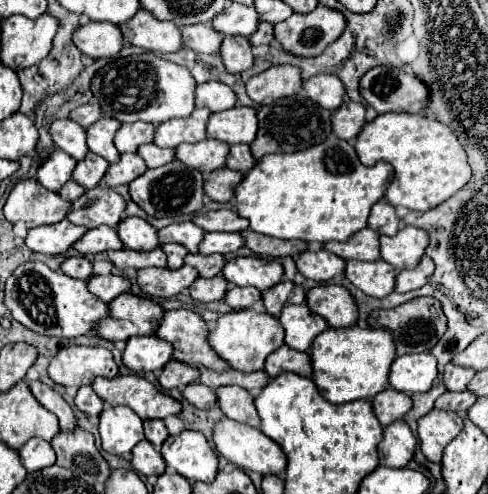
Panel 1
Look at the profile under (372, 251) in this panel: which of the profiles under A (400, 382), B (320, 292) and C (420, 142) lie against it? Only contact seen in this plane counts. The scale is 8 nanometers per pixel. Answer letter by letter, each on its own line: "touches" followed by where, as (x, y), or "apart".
A: apart
B: apart
C: apart

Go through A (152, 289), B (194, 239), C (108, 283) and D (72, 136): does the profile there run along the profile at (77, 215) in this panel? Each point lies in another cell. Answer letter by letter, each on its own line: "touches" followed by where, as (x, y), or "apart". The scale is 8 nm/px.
A: apart
B: apart
C: apart
D: apart

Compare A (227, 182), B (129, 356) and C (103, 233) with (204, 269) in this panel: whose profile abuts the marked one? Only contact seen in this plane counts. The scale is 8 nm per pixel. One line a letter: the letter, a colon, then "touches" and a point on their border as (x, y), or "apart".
A: apart
B: apart
C: apart

